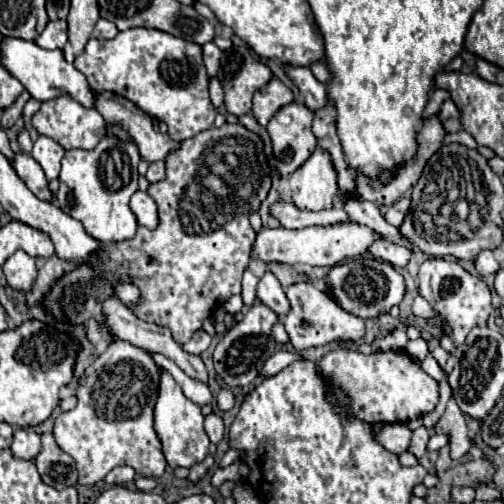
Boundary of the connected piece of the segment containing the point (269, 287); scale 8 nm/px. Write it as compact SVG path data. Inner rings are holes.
M267 272L267 274L261 276L259 286L257 286L257 298L265 306L273 308L273 312L277 312L279 318L285 318L289 314L289 300L287 300L287 296L285 296L279 280L271 272Z

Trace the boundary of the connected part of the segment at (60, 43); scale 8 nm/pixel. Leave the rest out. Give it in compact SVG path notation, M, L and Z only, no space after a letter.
M55 20L49 22L47 28L37 36L35 40L41 48L63 48L67 44L67 22L65 20Z

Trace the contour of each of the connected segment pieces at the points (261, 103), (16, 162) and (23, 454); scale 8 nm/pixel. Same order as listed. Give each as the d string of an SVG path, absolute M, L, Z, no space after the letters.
M273 78L265 88L257 90L253 96L253 110L251 114L261 126L267 126L271 116L283 108L285 104L293 102L293 92L277 78Z
M15 154L11 166L15 168L17 176L27 184L27 188L39 198L39 200L51 200L51 192L47 188L47 178L43 168L29 156L29 154Z
M15 428L13 430L13 442L11 442L11 452L13 456L21 460L33 460L41 450L41 438L33 430L23 430Z

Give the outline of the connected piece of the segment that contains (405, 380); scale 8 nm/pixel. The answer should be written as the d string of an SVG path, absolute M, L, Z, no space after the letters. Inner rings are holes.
M339 348L323 356L317 366L335 388L351 398L351 404L345 410L369 424L409 422L431 412L439 402L439 384L425 374L405 350L387 350L365 356L351 348Z

